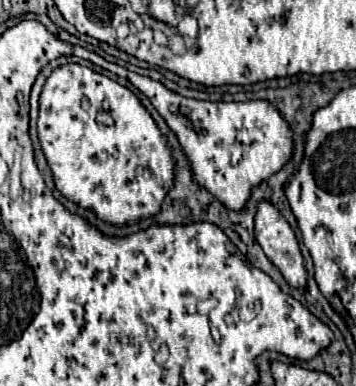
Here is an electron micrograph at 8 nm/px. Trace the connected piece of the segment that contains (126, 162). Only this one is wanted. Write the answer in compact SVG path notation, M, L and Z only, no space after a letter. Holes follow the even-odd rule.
M63 64L47 78L39 98L37 132L41 150L51 168L55 188L81 208L95 212L99 220L113 226L125 226L139 220L147 220L161 210L163 198L173 186L173 158L167 148L167 140L161 136L157 124L149 112L141 106L139 98L125 86L111 78L81 66ZM81 100L89 100L89 108L81 106Z

